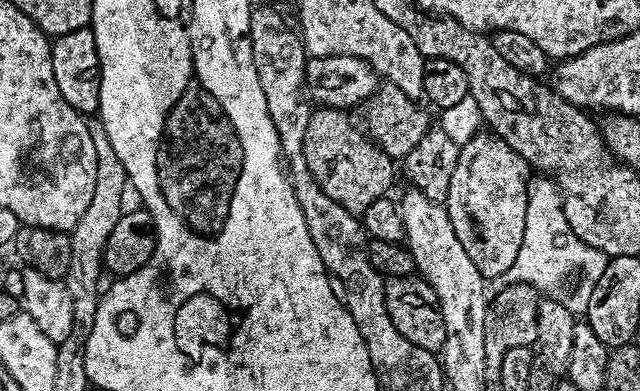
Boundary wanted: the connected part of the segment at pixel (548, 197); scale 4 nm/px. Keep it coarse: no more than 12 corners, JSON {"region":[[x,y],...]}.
{"region":[[556,180],[532,182],[523,247],[502,286],[557,289],[581,269],[567,297],[589,302],[607,258],[584,245],[561,206]]}

